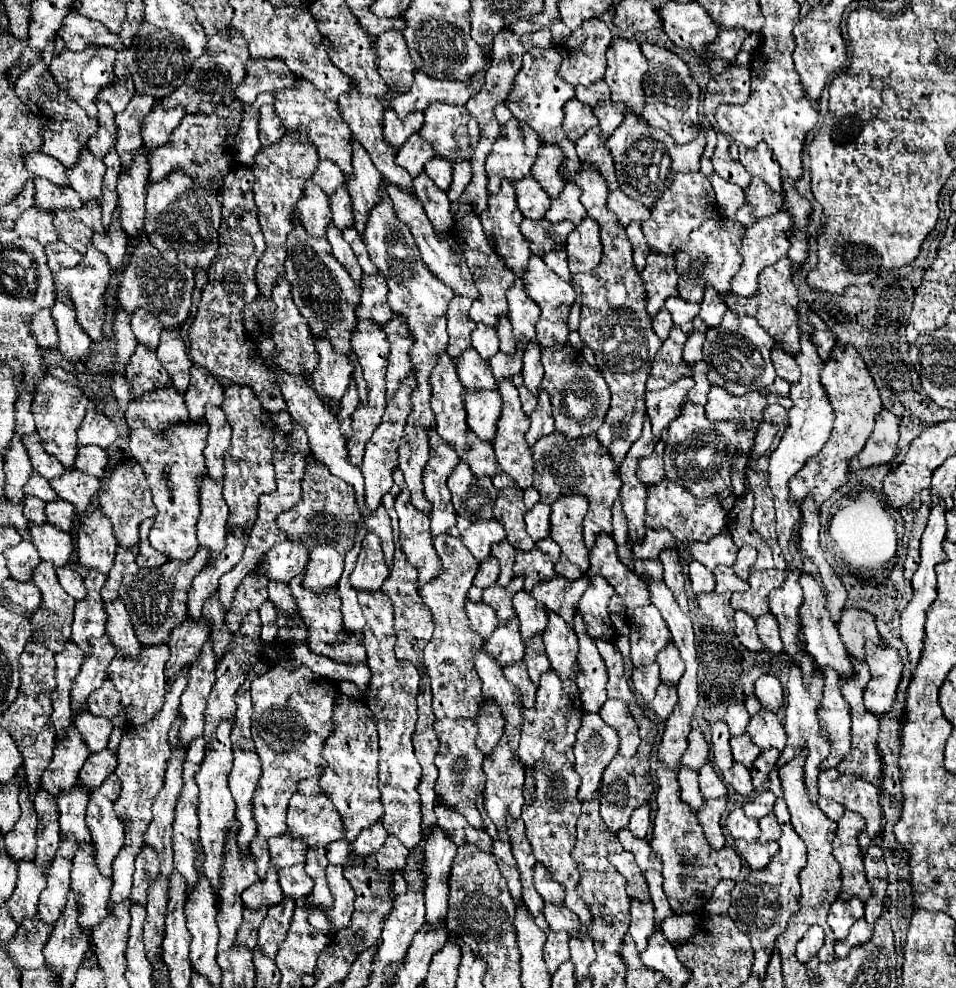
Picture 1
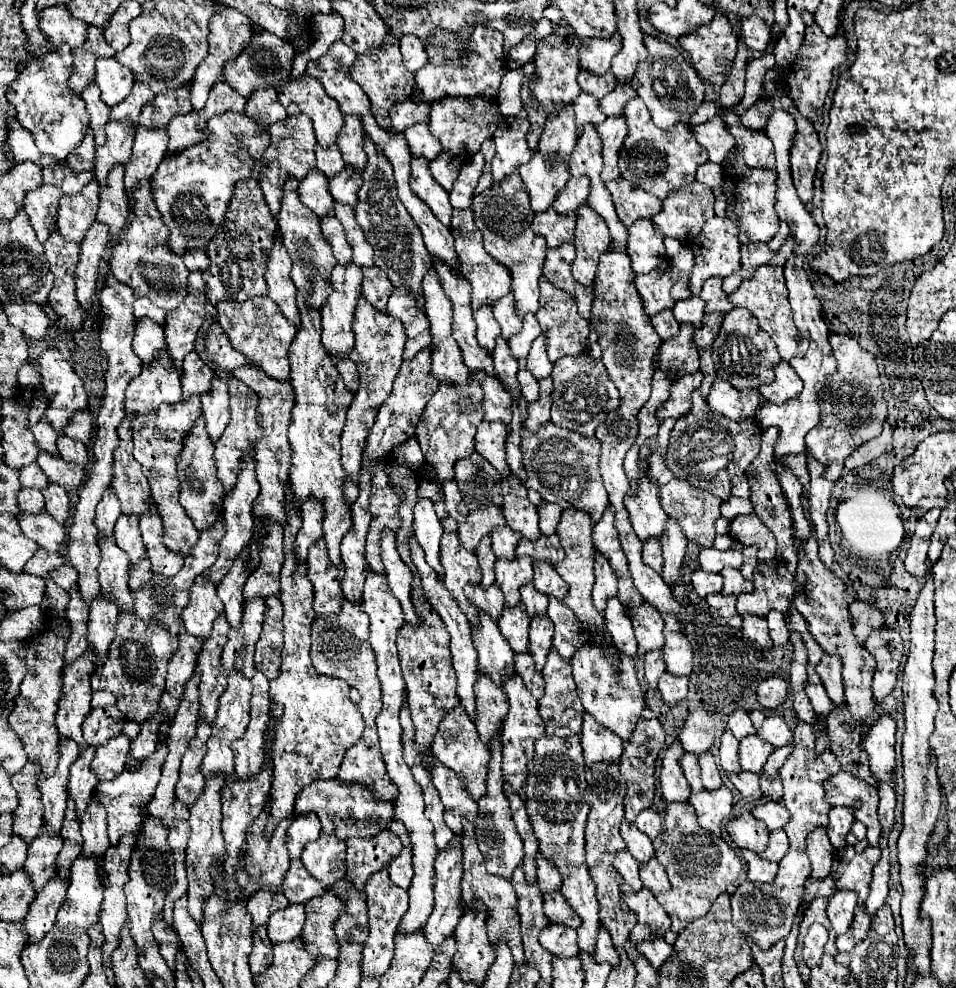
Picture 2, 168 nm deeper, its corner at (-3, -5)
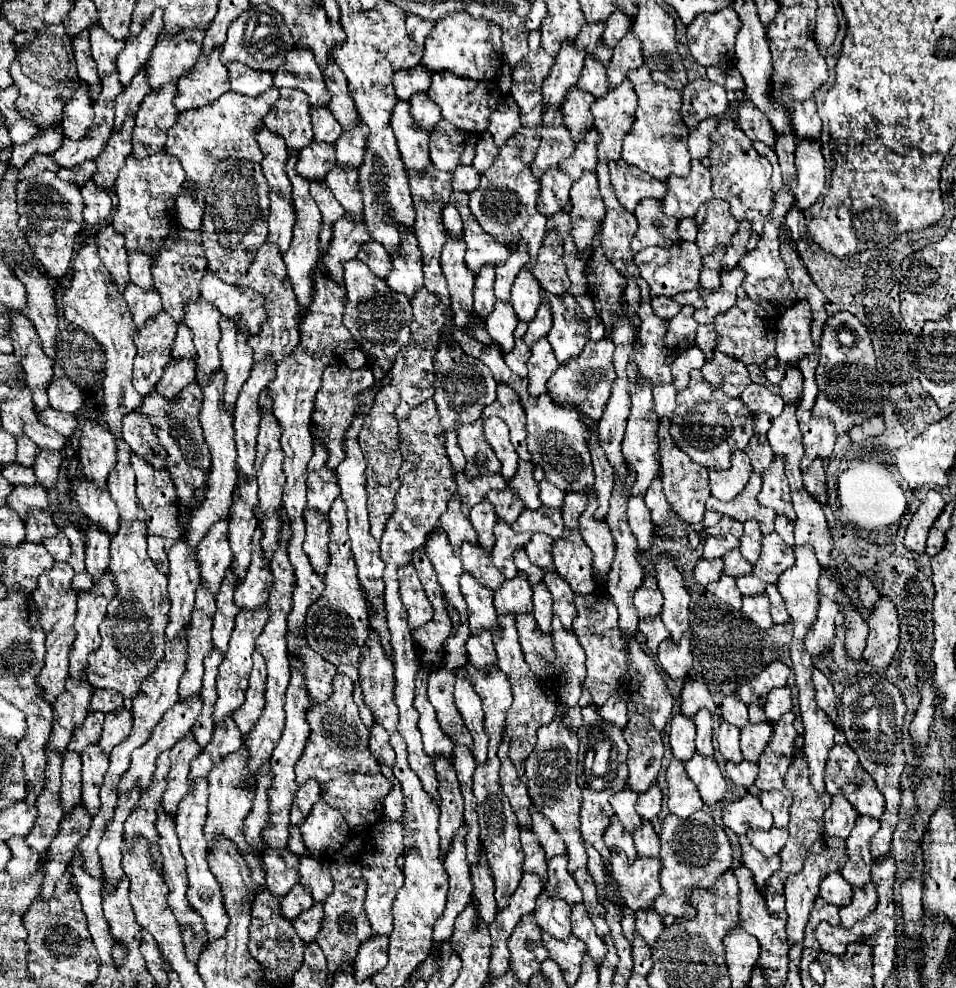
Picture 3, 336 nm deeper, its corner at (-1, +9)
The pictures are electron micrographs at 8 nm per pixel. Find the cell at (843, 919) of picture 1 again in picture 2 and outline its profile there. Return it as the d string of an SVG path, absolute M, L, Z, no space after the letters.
M838 890L832 898L828 898L828 918L836 934L846 934L850 930L856 902L856 894L846 890Z

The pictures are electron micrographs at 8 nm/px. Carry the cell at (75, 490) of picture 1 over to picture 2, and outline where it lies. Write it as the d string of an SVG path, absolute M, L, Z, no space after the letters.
M44 450L38 452L38 464L50 482L56 482L56 484L64 486L66 490L74 490L74 488L82 486L86 480L82 466L74 466L70 462L64 462L60 456L44 454Z

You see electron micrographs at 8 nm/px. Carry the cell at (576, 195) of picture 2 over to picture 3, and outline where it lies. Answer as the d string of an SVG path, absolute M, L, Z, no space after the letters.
M592 128L586 134L586 138L582 138L576 144L576 152L572 154L572 158L562 160L562 164L558 164L558 168L562 172L566 172L572 180L578 180L586 172L594 172L596 164L598 164L598 160L596 160L596 144L598 144L598 134Z

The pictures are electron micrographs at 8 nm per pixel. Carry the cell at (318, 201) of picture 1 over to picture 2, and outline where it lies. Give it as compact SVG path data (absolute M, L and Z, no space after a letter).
M310 170L308 178L300 180L298 186L298 194L300 200L320 218L334 214L334 198L328 192L328 178L324 178L324 174L320 174L320 170Z

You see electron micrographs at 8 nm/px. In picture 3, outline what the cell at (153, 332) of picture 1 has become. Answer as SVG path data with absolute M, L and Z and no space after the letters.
M130 252L130 280L140 286L142 290L152 290L154 280L152 280L152 260L150 256L142 256L142 252Z

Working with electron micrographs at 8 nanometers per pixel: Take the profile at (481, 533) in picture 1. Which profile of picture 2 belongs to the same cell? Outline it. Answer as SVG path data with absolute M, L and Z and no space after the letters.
M488 506L484 510L476 510L470 512L466 516L466 522L458 526L458 534L460 534L460 544L474 552L474 548L478 546L480 538L490 534L496 526L506 526L504 516L502 516L502 508L500 506Z

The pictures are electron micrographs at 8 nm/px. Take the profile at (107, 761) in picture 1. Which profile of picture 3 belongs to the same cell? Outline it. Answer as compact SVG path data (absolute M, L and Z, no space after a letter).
M122 710L122 712L112 712L106 714L106 722L104 722L104 730L102 730L102 738L98 742L98 746L102 748L102 752L110 754L110 750L120 744L132 728L132 712L130 710Z

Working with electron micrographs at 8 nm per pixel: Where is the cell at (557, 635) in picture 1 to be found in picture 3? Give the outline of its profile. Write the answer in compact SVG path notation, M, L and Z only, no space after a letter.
M546 570L544 584L546 584L548 592L552 594L554 614L560 618L562 626L564 626L566 630L570 630L574 618L578 616L576 606L574 606L574 592L570 590L570 586L568 586L554 570Z

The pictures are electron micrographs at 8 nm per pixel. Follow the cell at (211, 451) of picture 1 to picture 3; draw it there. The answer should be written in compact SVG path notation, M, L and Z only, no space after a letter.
M198 300L186 308L184 324L194 334L194 346L198 352L196 368L198 368L198 384L204 386L212 380L212 376L220 370L220 312L206 300Z

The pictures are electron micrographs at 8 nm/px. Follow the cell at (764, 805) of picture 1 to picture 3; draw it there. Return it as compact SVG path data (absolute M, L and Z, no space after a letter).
M774 790L774 792L760 792L762 808L774 816L774 826L784 828L788 824L788 808L790 808L790 790Z

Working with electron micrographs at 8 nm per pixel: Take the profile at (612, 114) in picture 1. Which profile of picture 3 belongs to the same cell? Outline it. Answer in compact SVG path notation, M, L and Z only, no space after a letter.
M634 34L624 36L620 44L614 48L614 58L608 66L608 84L610 88L616 88L622 84L626 74L634 68L642 66L642 52L638 52L638 40L634 40Z

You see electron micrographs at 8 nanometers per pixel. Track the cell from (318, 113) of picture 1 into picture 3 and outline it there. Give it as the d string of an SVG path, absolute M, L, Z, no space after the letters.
M292 48L286 54L284 64L274 72L276 88L300 88L308 94L310 104L326 108L330 104L330 92L314 54L310 50Z

